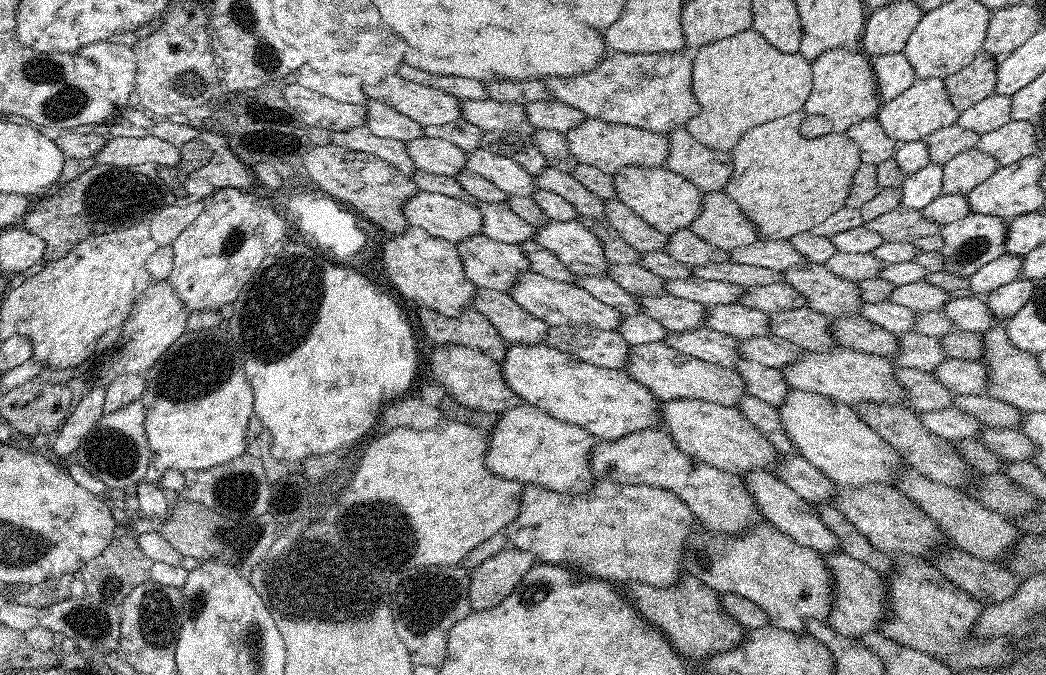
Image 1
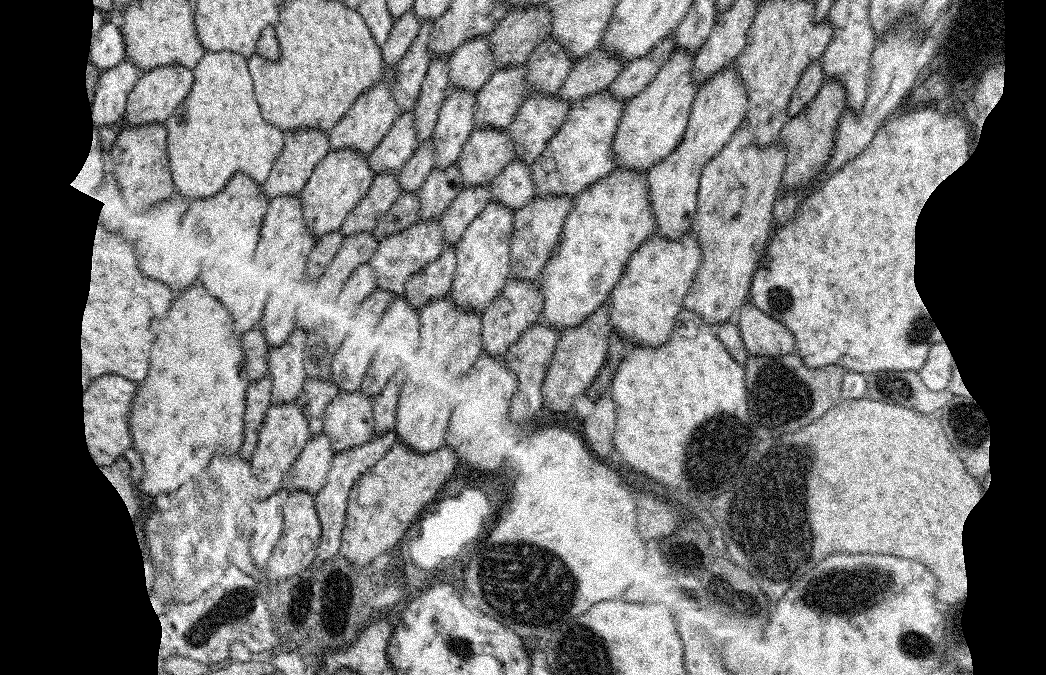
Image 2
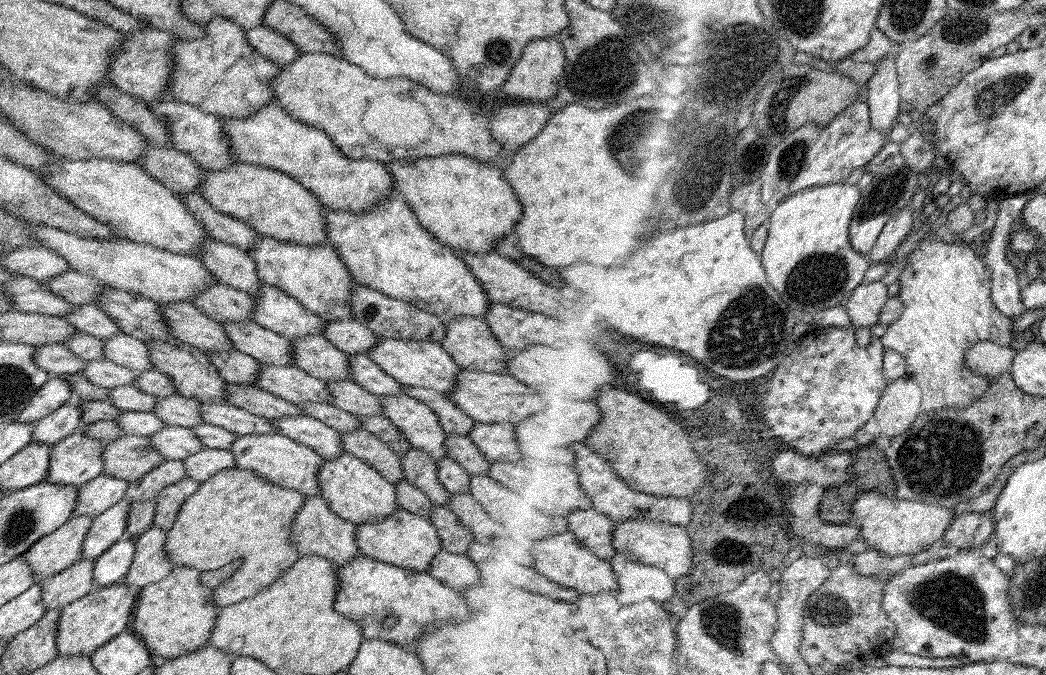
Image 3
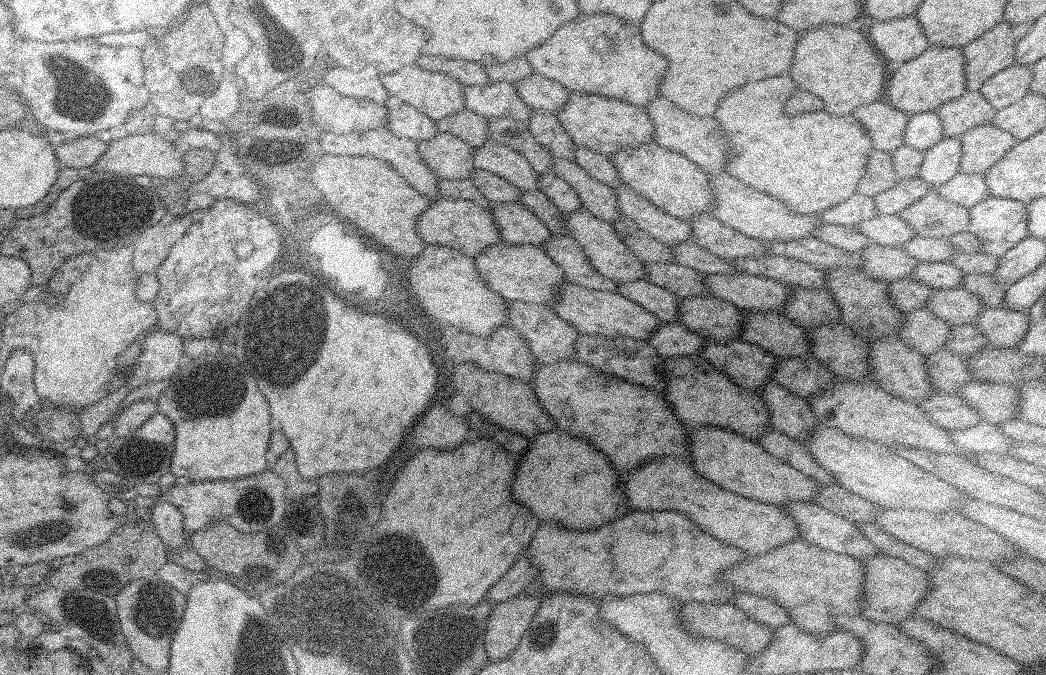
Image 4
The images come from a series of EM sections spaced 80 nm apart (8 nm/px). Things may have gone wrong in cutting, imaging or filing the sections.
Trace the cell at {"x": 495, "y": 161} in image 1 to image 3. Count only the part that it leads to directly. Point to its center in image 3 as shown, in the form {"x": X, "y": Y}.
{"x": 502, "y": 505}

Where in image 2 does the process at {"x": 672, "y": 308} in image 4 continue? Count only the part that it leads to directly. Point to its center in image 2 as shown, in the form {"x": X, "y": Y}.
{"x": 467, "y": 205}

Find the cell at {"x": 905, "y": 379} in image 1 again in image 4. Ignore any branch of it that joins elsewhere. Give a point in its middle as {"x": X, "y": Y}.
{"x": 948, "y": 411}

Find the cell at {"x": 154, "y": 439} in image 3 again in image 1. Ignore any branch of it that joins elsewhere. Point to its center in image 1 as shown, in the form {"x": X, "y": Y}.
{"x": 859, "y": 240}

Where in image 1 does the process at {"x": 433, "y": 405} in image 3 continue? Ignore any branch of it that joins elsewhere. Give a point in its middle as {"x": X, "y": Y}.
{"x": 545, "y": 264}

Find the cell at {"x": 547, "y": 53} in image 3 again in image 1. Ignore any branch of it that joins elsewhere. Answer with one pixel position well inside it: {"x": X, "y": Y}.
{"x": 494, "y": 580}

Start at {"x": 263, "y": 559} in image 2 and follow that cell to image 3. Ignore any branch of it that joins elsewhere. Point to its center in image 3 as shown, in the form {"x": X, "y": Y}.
{"x": 634, "y": 582}

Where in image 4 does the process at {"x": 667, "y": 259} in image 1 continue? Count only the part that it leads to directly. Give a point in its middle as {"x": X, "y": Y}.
{"x": 689, "y": 255}

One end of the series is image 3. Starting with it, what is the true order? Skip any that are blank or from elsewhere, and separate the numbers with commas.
3, 4, 2, 1

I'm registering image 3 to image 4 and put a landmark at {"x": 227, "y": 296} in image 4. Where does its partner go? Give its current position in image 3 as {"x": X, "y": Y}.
{"x": 812, "y": 361}

